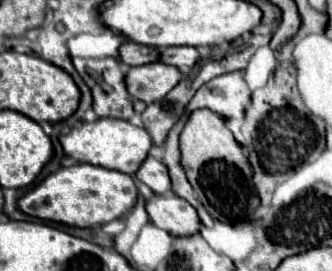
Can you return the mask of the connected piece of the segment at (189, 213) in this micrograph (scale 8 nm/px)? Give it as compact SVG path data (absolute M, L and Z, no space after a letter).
M173 193L155 195L153 199L149 199L147 213L151 217L151 223L175 237L191 237L201 229L195 207Z

